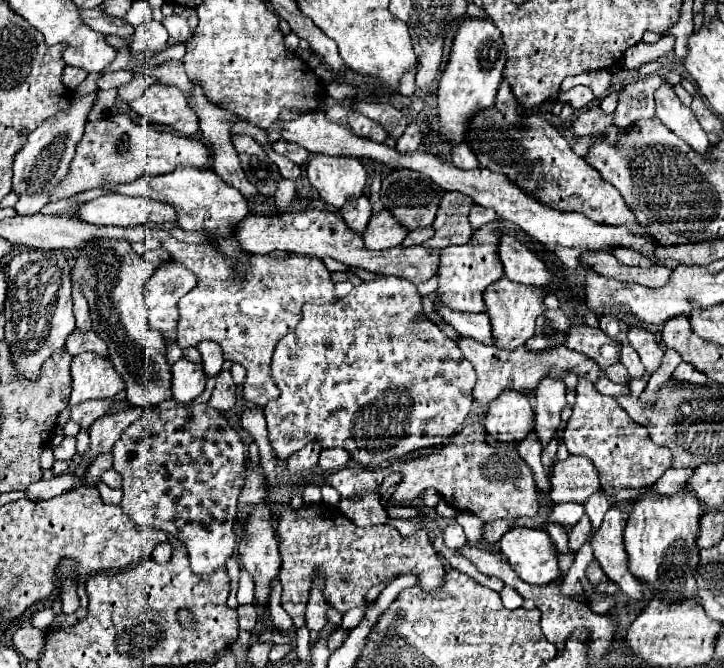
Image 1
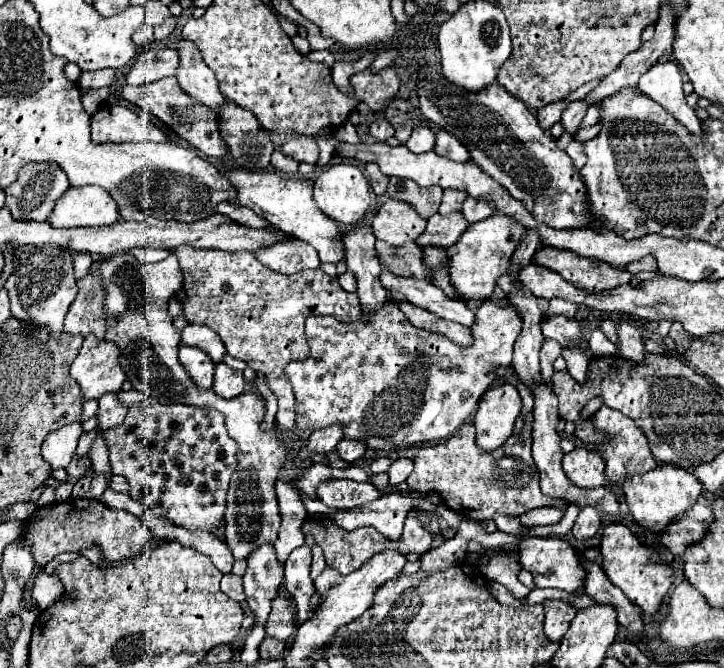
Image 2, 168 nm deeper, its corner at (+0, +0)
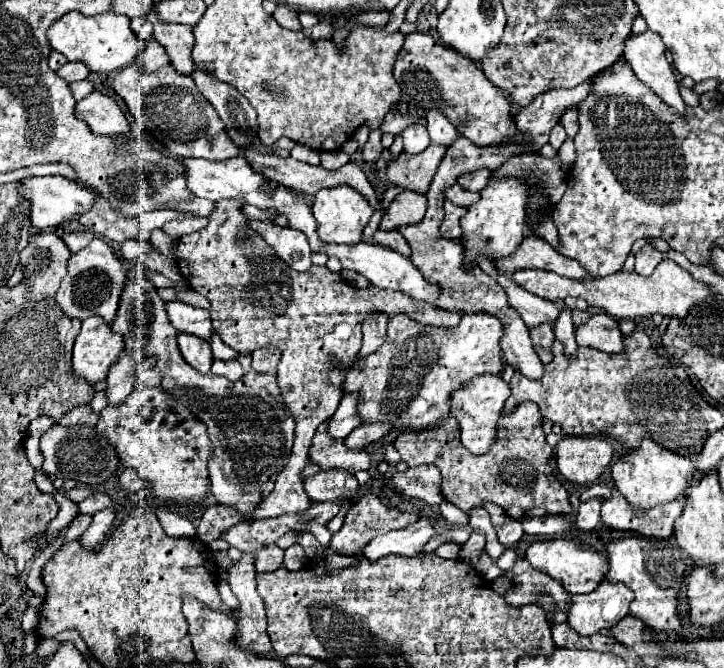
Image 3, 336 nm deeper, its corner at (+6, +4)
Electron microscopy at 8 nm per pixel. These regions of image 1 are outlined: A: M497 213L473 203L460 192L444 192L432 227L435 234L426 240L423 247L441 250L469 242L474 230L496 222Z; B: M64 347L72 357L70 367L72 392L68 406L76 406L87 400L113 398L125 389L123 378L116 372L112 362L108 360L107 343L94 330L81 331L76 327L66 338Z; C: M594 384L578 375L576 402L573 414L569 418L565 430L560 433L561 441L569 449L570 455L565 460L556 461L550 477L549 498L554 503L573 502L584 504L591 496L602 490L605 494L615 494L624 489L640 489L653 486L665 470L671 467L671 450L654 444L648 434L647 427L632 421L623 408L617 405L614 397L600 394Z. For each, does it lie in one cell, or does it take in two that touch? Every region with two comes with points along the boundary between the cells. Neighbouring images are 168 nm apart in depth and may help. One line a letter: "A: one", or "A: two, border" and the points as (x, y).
A: two, border (473, 203), (470, 206), (467, 218), (474, 229)
B: two, border (72, 357), (83, 351), (94, 351), (107, 357)
C: two, border (570, 455), (584, 455), (593, 464), (598, 472), (601, 489)

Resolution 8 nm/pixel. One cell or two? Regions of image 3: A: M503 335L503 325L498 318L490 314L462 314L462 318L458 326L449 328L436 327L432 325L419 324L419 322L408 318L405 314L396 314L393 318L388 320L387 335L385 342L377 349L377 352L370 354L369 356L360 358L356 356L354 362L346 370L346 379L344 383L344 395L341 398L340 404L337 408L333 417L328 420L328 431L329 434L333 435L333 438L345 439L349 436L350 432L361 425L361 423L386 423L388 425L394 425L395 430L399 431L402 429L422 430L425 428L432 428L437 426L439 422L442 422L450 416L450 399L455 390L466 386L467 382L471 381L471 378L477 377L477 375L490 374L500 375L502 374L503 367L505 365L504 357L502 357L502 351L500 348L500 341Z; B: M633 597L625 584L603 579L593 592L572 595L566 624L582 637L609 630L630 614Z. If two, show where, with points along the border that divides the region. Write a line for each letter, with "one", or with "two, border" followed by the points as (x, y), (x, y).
A: two, border (344, 394), (354, 392), (360, 398), (357, 402), (357, 413), (362, 422)
B: one

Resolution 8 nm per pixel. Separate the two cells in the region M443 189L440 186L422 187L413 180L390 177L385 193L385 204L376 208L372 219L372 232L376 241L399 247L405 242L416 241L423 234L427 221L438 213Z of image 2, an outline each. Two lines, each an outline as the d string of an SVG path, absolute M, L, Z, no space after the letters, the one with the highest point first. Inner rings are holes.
M390 177L385 198L407 202L421 218L429 220L438 213L443 189L440 186L422 187L413 180Z
M385 198L385 204L376 208L372 219L372 232L376 241L399 247L405 242L416 241L423 234L427 221L407 202Z

